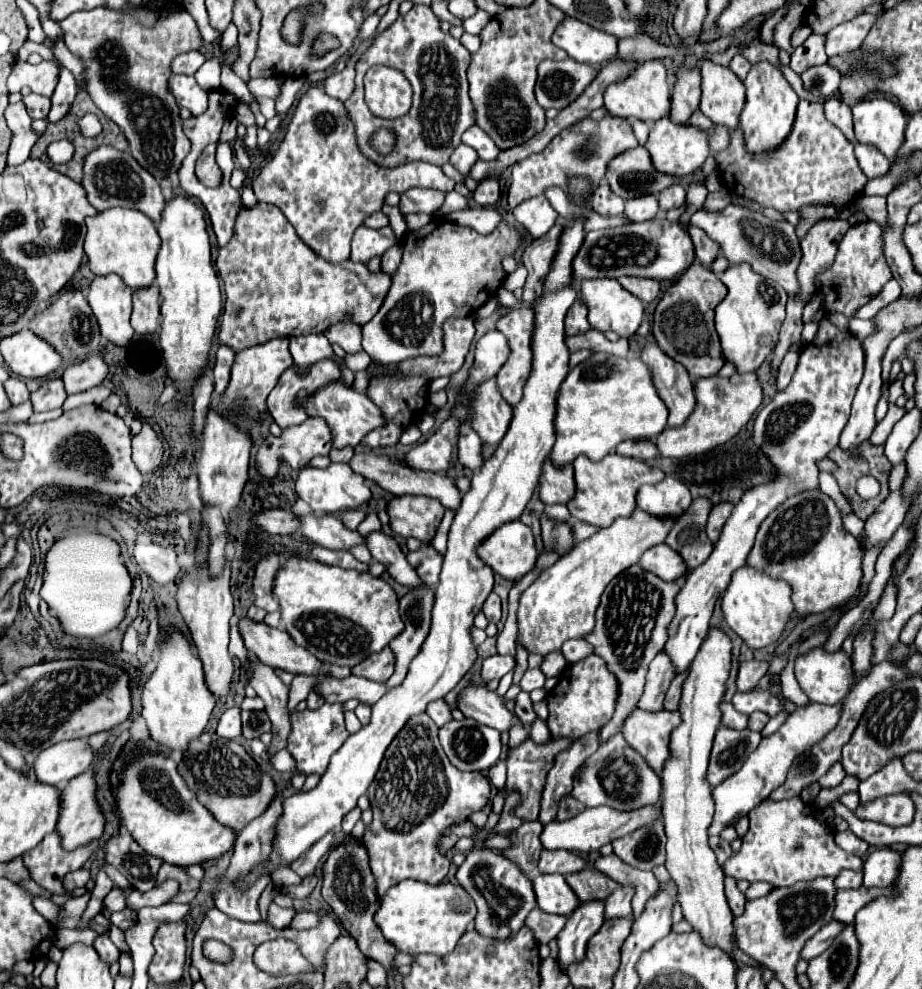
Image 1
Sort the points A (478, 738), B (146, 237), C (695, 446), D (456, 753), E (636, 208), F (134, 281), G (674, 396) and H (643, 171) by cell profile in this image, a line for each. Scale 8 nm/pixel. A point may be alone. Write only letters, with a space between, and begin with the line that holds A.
A D
B F
C
E
G
H

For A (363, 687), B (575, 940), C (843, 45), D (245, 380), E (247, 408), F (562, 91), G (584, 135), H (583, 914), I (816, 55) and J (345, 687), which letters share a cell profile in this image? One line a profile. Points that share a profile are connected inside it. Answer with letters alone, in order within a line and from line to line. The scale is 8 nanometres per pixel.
A J
B H
C
D E
F
G
I

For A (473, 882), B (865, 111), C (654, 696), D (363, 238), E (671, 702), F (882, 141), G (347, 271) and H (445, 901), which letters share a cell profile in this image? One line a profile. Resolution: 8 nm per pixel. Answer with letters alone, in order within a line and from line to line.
A
B F
C
D
E
G
H

